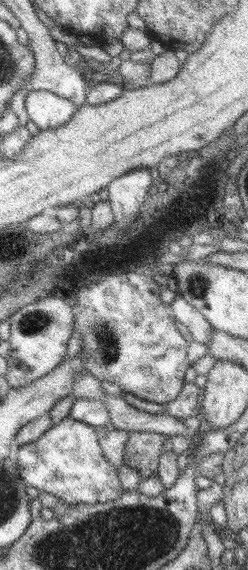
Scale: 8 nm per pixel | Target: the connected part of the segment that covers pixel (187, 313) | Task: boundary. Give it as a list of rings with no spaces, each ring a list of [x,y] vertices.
[[[176,295],[174,300],[169,304],[171,308],[172,319],[175,322],[181,322],[188,331],[192,332],[192,341],[206,344],[206,339],[211,333],[209,324],[202,314],[199,314],[185,299]]]

